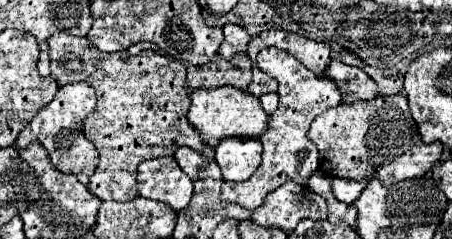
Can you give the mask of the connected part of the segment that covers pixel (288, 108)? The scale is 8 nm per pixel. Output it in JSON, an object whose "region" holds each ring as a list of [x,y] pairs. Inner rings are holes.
{"region":[[[263,48],[257,56],[257,66],[279,82],[279,108],[271,114],[267,130],[259,136],[263,144],[261,166],[255,170],[255,174],[249,180],[223,182],[221,188],[223,202],[235,202],[247,210],[255,210],[257,206],[261,206],[265,196],[277,190],[287,180],[293,180],[303,186],[307,184],[307,180],[319,166],[319,150],[307,138],[309,126],[321,112],[341,104],[341,92],[337,90],[335,82],[327,74],[315,76],[311,70],[307,70],[297,58],[293,58],[285,50]]]}

